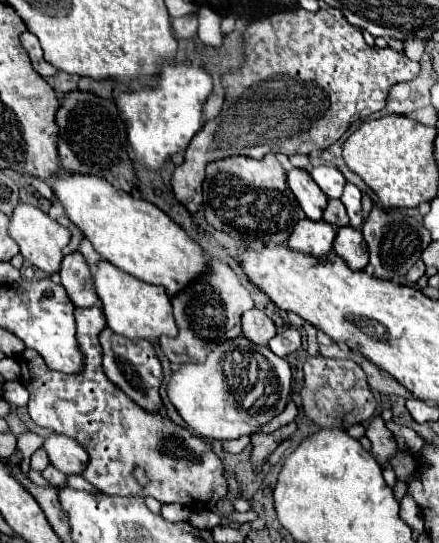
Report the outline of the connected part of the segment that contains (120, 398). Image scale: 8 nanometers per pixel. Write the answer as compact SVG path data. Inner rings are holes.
M101 306L91 308L75 308L75 322L77 322L77 342L83 354L83 368L77 374L63 374L63 372L47 372L43 358L33 352L25 350L19 356L21 366L21 382L29 390L29 416L37 426L49 428L59 434L69 434L89 454L89 462L83 470L83 478L93 484L101 492L121 494L121 496L153 496L161 504L183 504L189 510L213 510L217 500L227 494L227 480L223 476L223 464L219 456L213 452L211 444L203 438L191 434L187 428L177 426L169 416L161 412L147 412L141 408L133 398L129 398L121 388L117 388L105 372L101 370L101 346L97 342L97 334L105 328L105 318L101 314ZM135 466L143 466L151 478L147 488L139 488L137 482L131 478L131 470Z

